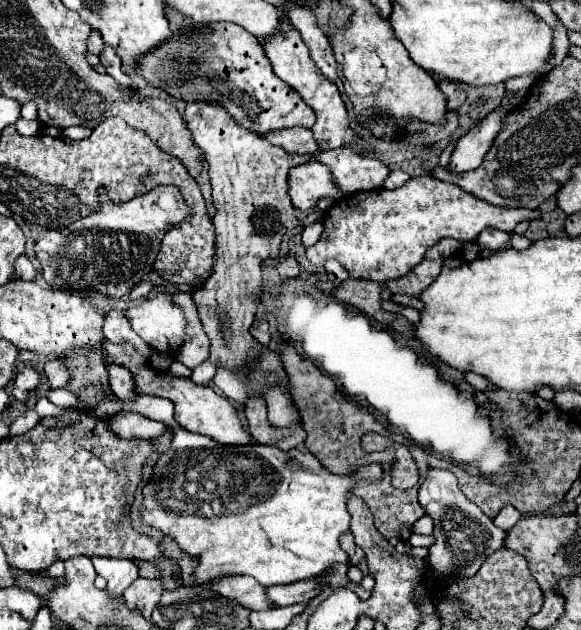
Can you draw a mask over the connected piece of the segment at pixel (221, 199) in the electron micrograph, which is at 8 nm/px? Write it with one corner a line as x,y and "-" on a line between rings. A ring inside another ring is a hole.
191,102
185,108
187,128
193,132
195,144
203,150
203,156
209,164
209,180
213,190
215,216
213,224
217,230
217,254
215,270
201,290
193,292
193,300
199,310
203,330
211,340
211,362
227,368
251,368
251,388
253,398
245,406
247,422
251,436
257,444
277,446
287,452
305,442
303,426
293,428
273,428
267,422
267,408
261,396
261,388
269,386
269,376
265,372
273,370
273,382
281,382
287,390
287,374
281,368
279,354
261,346
251,334
249,326
253,324
255,310
261,296
261,262
267,258
279,256
279,244
283,236
299,226
299,220
293,214
291,200
287,200
287,172
293,166
305,162
321,162
331,170
335,186
347,196
363,190
377,190
383,186
383,180
389,174
389,168
373,158
367,158
353,148
335,148
327,152
313,152
307,156
295,156
285,152
279,146
271,146
265,138
241,128
227,110
219,106
209,106
205,102

